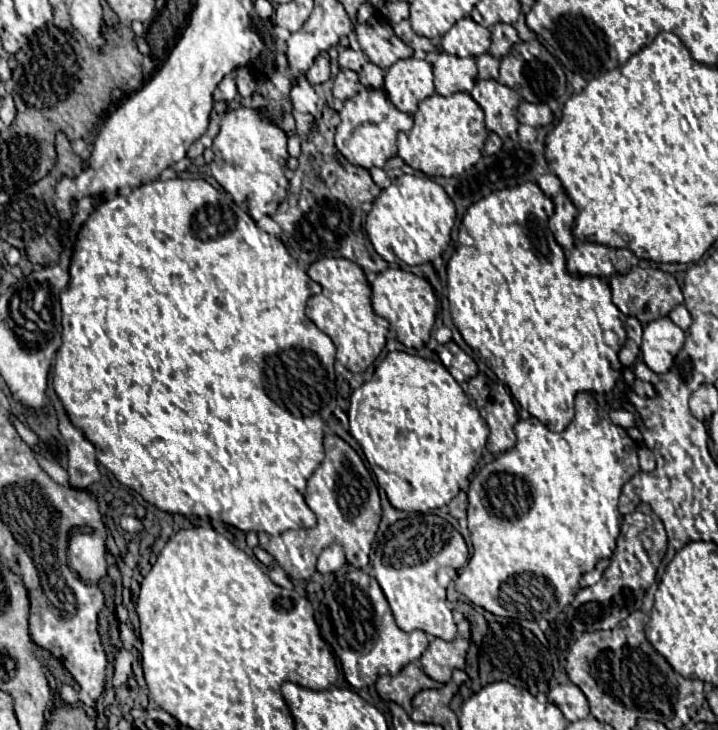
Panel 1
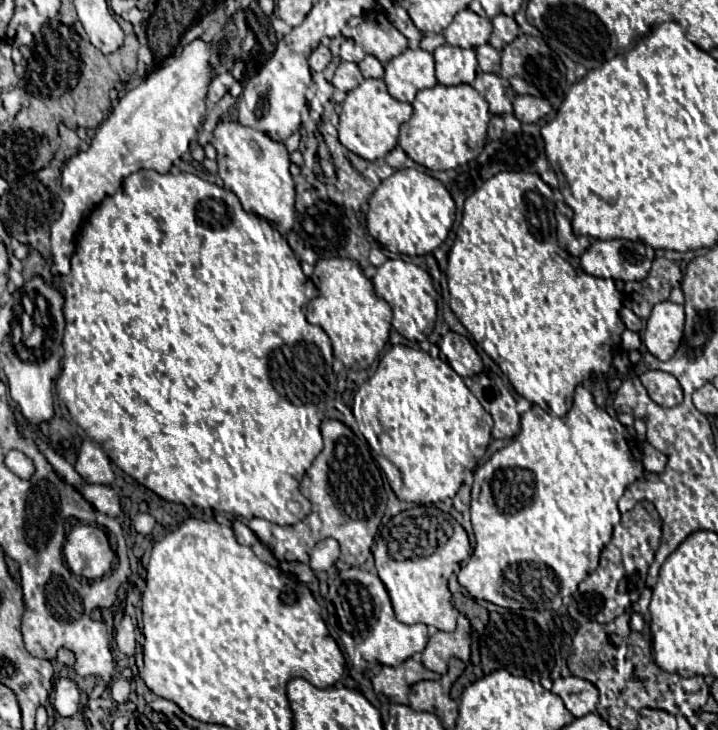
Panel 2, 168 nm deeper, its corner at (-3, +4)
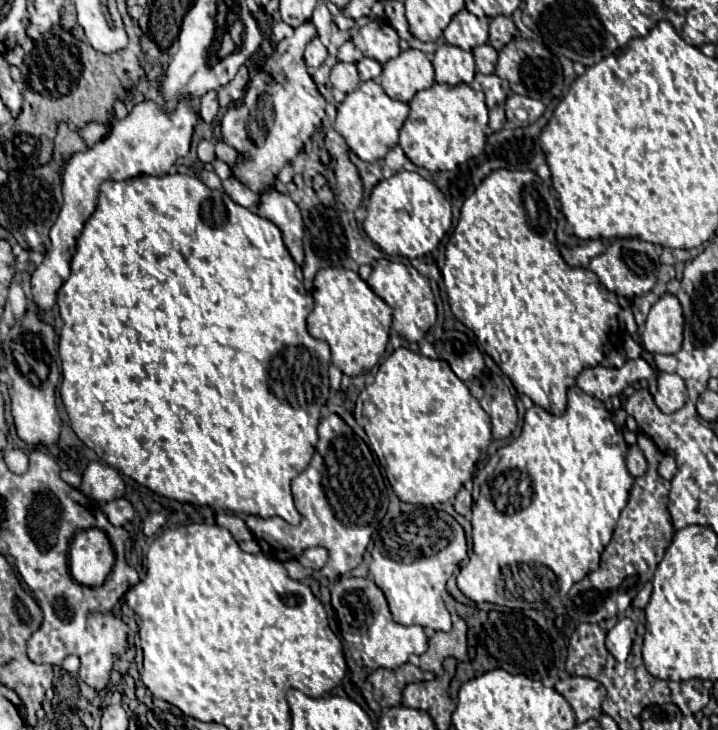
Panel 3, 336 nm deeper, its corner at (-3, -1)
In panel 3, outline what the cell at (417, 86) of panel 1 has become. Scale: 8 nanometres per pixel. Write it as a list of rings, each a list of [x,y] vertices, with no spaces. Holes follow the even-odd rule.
[[[407,49],[383,65],[381,87],[397,101],[409,103],[417,91],[429,89],[433,83],[433,65],[427,55],[417,49]]]

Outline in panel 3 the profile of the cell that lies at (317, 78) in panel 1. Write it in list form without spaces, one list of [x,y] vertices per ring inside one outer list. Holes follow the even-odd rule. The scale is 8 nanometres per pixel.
[[[313,39],[307,49],[305,49],[305,63],[311,69],[319,69],[323,65],[323,61],[327,59],[327,49],[319,39]]]

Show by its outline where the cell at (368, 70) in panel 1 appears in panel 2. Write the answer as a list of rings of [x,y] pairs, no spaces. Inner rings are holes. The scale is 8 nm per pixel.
[[[365,56],[365,60],[359,62],[359,68],[365,78],[383,78],[383,64],[375,56]]]

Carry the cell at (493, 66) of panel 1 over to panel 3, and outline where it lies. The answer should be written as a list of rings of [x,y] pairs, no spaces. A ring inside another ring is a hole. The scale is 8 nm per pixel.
[[[481,45],[473,49],[473,57],[477,63],[477,69],[483,75],[491,75],[495,71],[495,63],[497,63],[497,51],[491,45]]]

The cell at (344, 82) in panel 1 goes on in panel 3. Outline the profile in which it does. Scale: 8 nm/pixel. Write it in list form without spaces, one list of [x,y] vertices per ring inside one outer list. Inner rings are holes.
[[[337,63],[333,69],[331,69],[331,83],[335,89],[343,91],[343,93],[351,93],[359,87],[361,79],[359,79],[359,73],[357,73],[357,67],[353,63]]]

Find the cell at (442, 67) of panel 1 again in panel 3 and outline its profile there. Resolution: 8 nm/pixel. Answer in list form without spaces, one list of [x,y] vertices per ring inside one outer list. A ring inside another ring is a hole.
[[[439,45],[433,57],[433,67],[437,83],[459,85],[471,83],[475,77],[473,55],[455,45]]]

